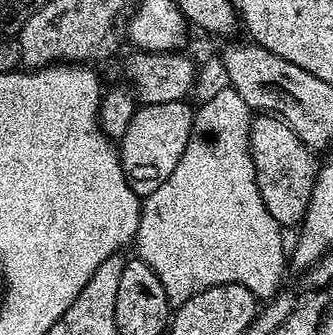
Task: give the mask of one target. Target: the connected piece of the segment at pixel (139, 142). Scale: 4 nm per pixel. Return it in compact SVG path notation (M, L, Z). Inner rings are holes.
M188 101L138 105L135 116L131 116L131 125L119 139L119 153L125 178L138 196L155 192L155 188L175 172L175 164L179 164L179 156L183 156L183 148L187 148L193 127L195 110L189 105Z

